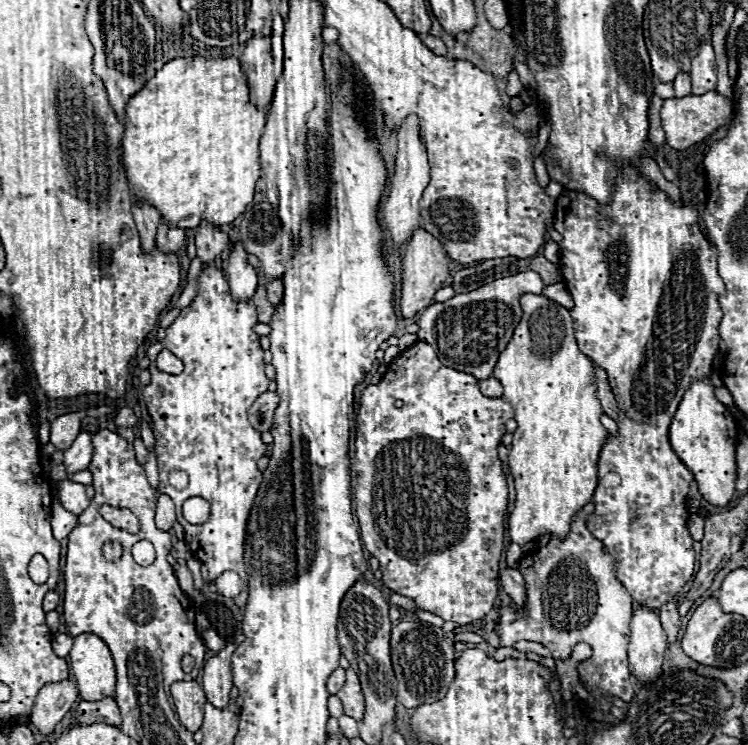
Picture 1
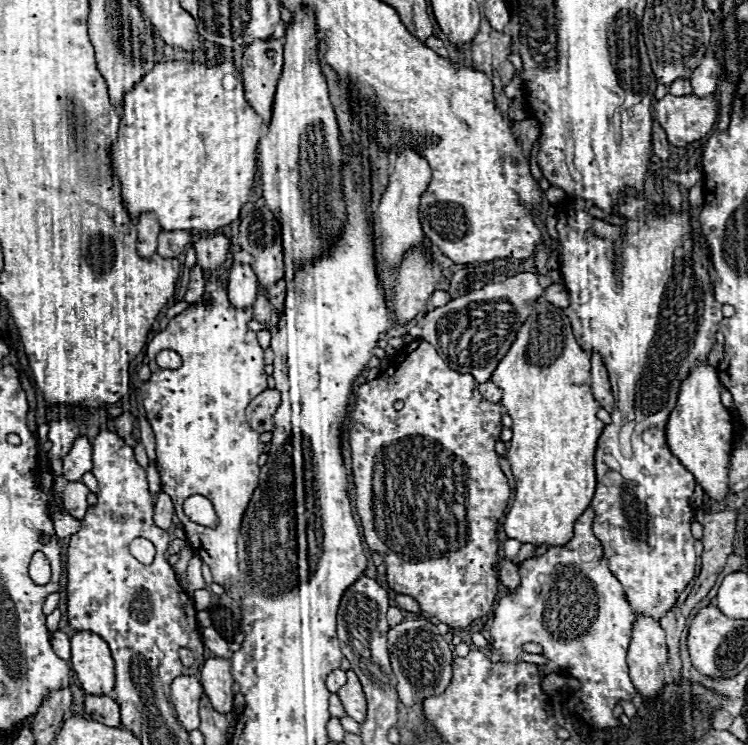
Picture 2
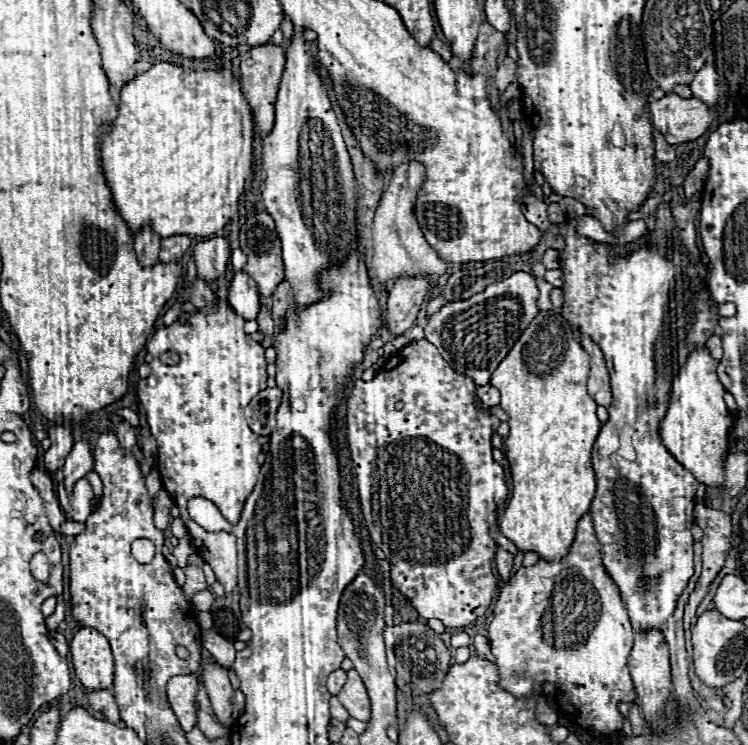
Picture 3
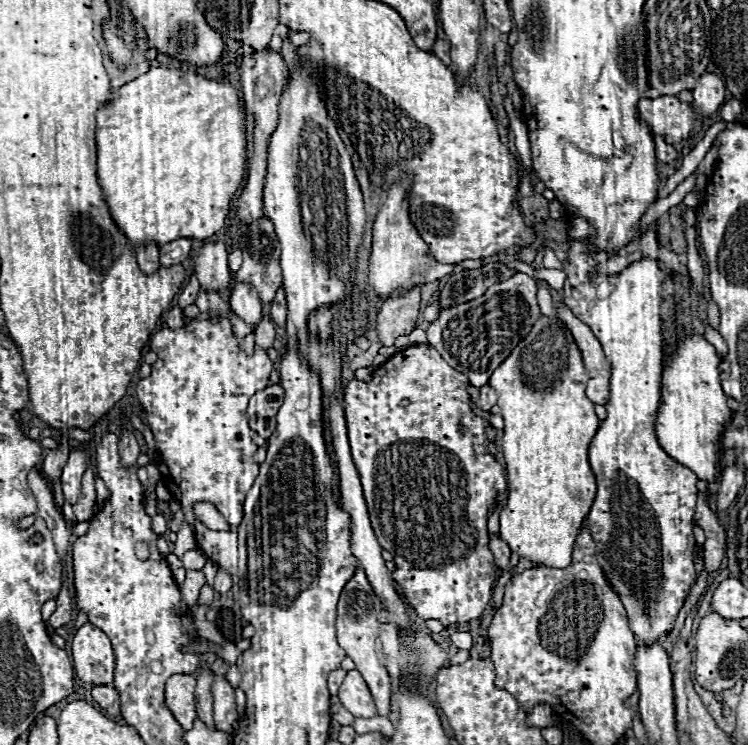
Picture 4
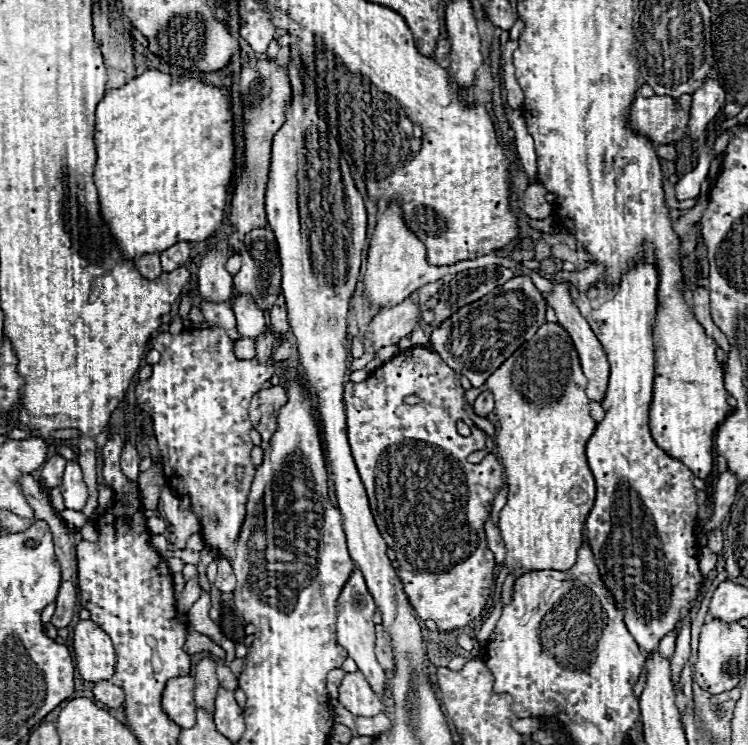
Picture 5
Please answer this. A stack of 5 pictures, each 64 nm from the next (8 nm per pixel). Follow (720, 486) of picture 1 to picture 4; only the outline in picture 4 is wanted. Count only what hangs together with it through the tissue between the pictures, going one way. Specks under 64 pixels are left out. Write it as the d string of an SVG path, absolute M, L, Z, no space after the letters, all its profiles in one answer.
M684 334L678 338L676 346L670 350L670 356L664 360L662 368L662 390L660 390L660 406L656 412L656 438L660 446L680 464L690 468L700 480L716 482L720 478L718 460L720 460L720 434L724 426L732 420L732 410L726 406L726 394L720 384L720 358L710 342L704 340L702 334Z

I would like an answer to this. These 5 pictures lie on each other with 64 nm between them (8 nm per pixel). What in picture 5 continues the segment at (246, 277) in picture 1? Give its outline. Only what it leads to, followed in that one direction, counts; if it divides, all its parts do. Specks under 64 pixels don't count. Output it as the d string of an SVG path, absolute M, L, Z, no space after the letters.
M238 294L236 300L234 300L234 308L232 310L236 314L240 338L258 340L258 336L262 336L266 332L264 312L252 302L252 298L248 298L244 294Z

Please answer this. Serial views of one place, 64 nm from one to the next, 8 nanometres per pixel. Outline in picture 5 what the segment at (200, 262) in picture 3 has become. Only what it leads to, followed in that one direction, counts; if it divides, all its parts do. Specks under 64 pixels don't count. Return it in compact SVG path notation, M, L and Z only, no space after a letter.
M212 250L204 256L198 268L198 290L206 302L230 302L232 300L232 276L224 268L226 256Z

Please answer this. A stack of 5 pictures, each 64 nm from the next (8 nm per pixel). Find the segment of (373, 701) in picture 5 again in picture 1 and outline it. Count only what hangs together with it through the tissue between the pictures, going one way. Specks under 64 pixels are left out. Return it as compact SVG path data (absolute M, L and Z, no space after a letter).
M352 668L346 670L346 684L344 684L344 688L340 688L340 692L336 696L344 704L344 714L352 716L354 720L360 722L362 716L364 716L364 696L362 696L358 676Z

